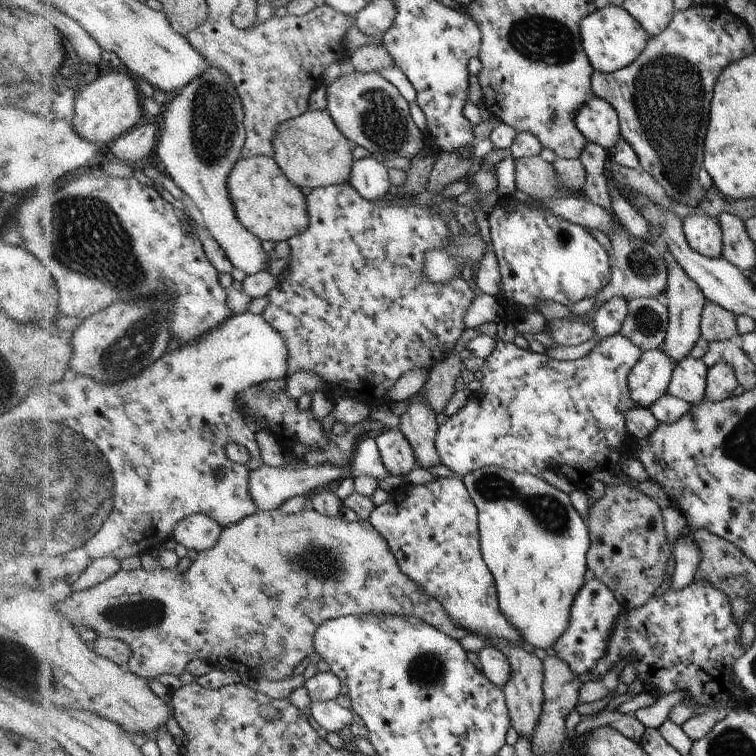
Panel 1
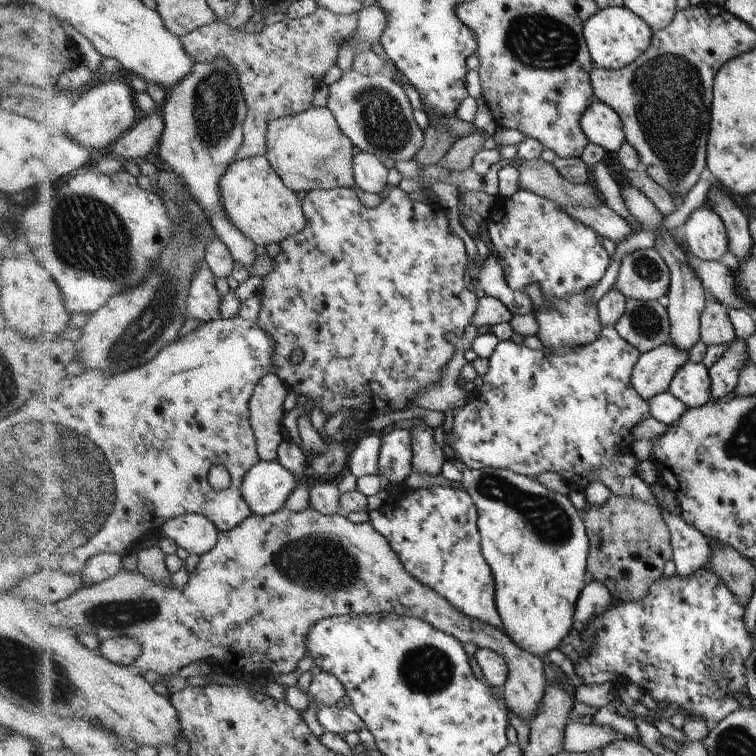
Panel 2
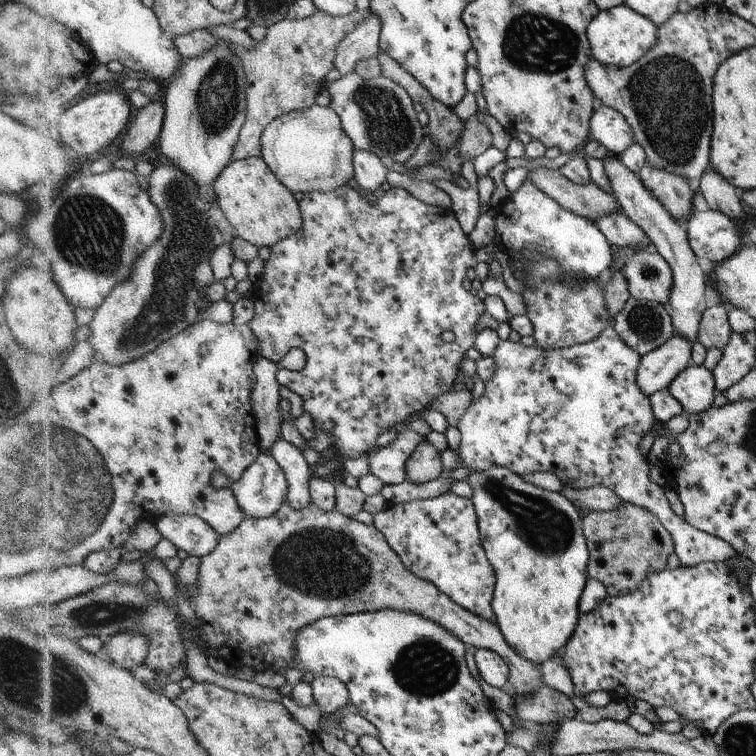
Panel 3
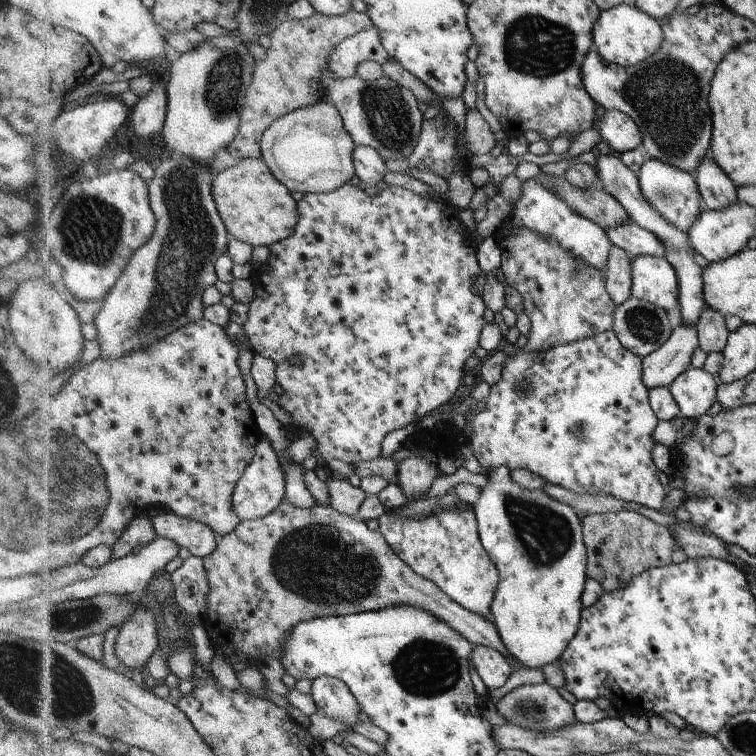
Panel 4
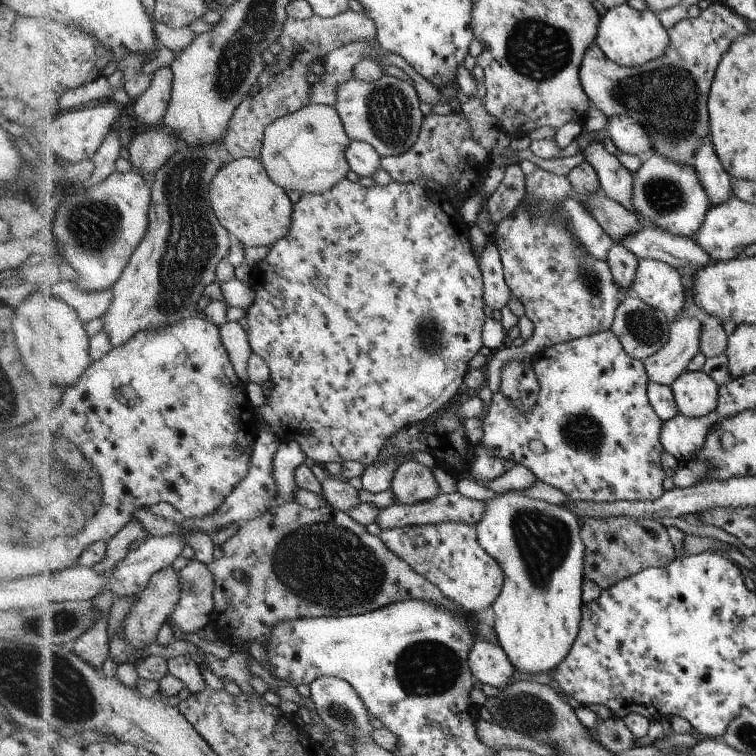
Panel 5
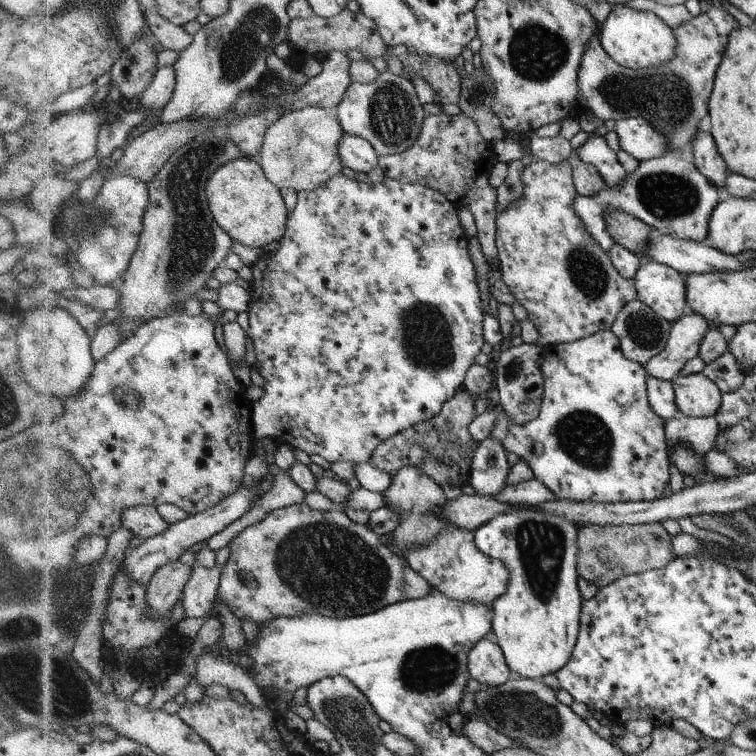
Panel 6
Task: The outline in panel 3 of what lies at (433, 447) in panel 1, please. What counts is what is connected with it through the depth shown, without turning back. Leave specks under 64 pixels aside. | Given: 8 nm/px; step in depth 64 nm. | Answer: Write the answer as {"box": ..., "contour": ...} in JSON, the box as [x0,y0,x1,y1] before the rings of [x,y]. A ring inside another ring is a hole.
{"box":[406,440,443,485],"contour":[[[424,440],[407,460],[406,481],[413,482],[415,485],[421,485],[428,481],[433,481],[443,473],[440,462],[440,452]]]}

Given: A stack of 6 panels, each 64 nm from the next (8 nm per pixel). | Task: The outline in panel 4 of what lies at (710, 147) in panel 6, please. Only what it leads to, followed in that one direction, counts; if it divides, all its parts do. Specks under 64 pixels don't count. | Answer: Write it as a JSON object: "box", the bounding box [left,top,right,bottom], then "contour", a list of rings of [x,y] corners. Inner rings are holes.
{"box":[694,150,738,210],"contour":[[[710,150],[701,158],[701,166],[694,174],[702,199],[710,210],[721,209],[738,201],[736,184],[710,156]]]}

